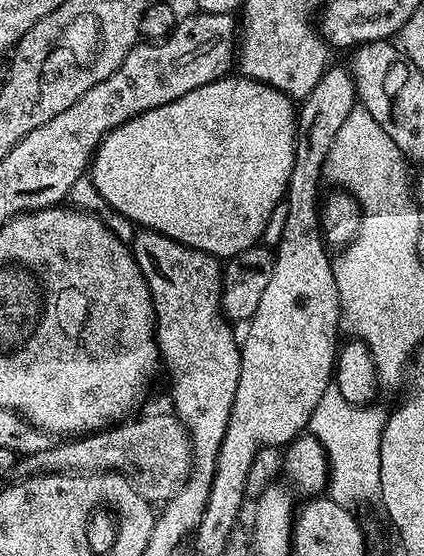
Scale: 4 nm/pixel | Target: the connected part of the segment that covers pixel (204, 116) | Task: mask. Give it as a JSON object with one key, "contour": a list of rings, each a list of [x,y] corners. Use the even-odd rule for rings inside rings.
{"contour":[[[239,76],[235,79],[231,77],[218,78],[215,82],[193,88],[193,92],[185,92],[185,96],[169,104],[161,104],[161,108],[153,108],[133,116],[125,124],[121,124],[116,130],[104,136],[103,143],[95,150],[95,156],[89,167],[91,183],[116,213],[129,219],[136,227],[156,230],[158,234],[169,236],[189,248],[197,248],[206,254],[213,254],[220,260],[226,260],[235,254],[245,252],[262,239],[270,213],[279,202],[284,201],[287,192],[289,176],[293,172],[297,129],[297,110],[292,99],[287,95],[282,94],[280,90],[274,90],[272,86],[267,86],[263,82],[255,82],[252,78]]]}

